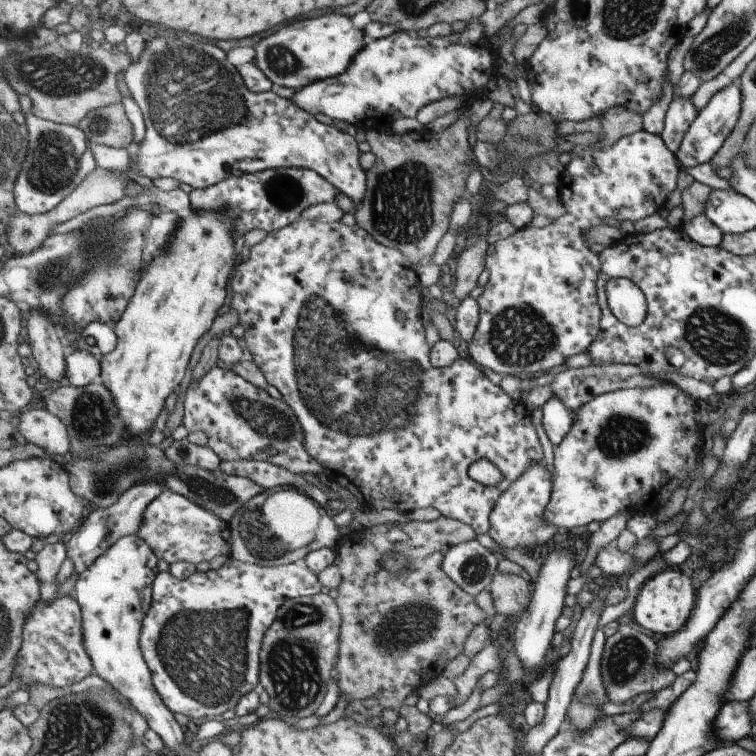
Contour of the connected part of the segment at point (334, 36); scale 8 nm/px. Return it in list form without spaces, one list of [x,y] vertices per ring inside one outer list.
[[[327,14],[319,18],[307,18],[297,24],[285,26],[273,36],[267,36],[257,46],[256,65],[271,82],[287,88],[303,88],[327,78],[343,74],[355,56],[361,53],[368,38],[363,29],[357,28],[349,16]]]

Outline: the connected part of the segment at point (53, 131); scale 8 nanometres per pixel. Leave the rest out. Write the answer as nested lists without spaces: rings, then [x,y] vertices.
[[[20,95],[19,102],[28,123],[30,149],[15,182],[15,204],[20,212],[29,215],[46,214],[66,201],[91,176],[98,168],[97,162],[90,150],[90,140],[80,127],[38,118],[27,96]]]

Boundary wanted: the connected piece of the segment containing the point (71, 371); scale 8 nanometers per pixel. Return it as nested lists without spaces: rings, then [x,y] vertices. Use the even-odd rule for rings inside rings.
[[[79,349],[65,357],[65,378],[71,386],[85,387],[101,379],[100,358]]]

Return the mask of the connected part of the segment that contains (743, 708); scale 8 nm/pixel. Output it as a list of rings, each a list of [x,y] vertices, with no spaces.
[[[735,700],[723,703],[711,726],[713,734],[725,742],[737,742],[743,737],[748,737],[751,728],[749,706],[746,702]]]

